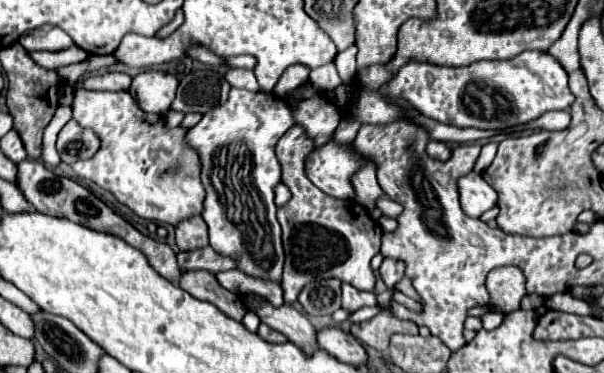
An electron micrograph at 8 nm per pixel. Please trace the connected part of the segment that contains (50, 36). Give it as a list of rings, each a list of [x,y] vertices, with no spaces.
[[[49,25],[21,35],[19,43],[27,51],[63,51],[73,45],[71,37],[65,35],[65,31],[61,31],[59,27],[49,27]]]

